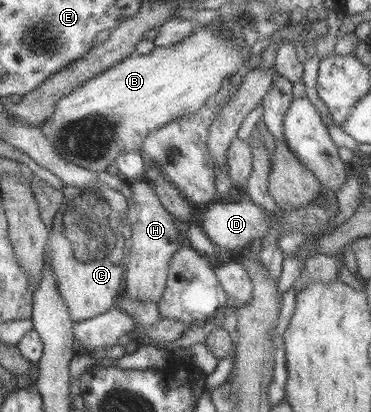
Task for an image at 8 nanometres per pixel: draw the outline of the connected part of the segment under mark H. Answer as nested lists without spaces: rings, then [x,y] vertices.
[[[146,178],[130,182],[134,197],[129,200],[133,207],[133,216],[127,222],[131,227],[131,251],[126,257],[126,275],[124,290],[130,299],[159,303],[167,288],[170,262],[174,254],[182,247],[182,233],[178,219],[165,208],[158,197],[154,185]]]

